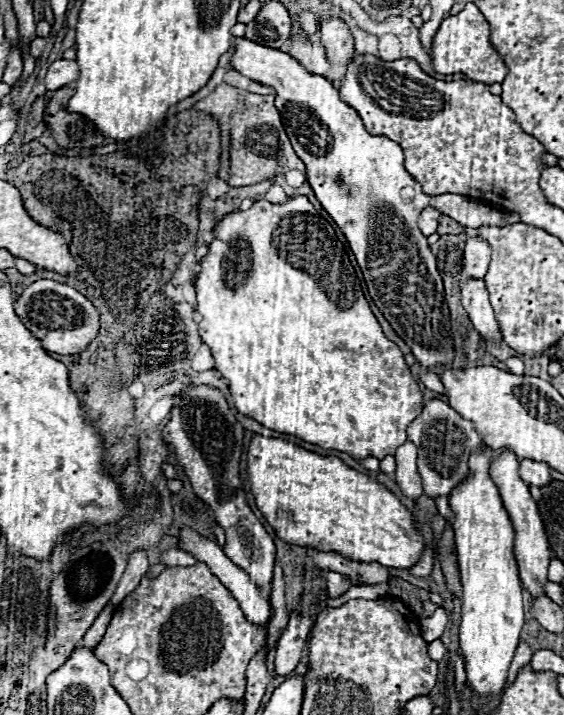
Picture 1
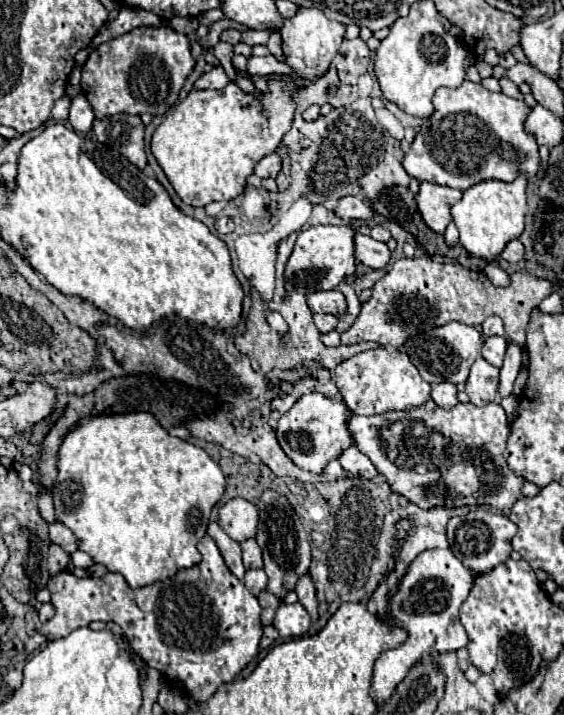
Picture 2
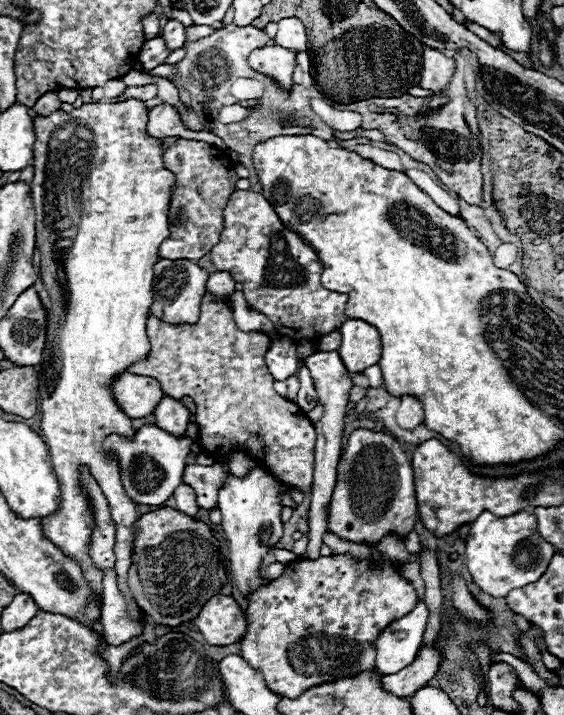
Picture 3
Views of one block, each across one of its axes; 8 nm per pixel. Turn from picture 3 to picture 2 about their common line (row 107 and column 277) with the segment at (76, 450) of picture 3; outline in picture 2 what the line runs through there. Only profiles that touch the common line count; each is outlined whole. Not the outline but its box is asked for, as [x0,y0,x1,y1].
[150,80,294,208]

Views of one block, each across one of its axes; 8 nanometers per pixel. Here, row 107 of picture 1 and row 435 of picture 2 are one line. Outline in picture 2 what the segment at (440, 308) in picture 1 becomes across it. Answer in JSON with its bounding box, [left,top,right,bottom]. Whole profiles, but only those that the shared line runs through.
[276,392,352,474]

